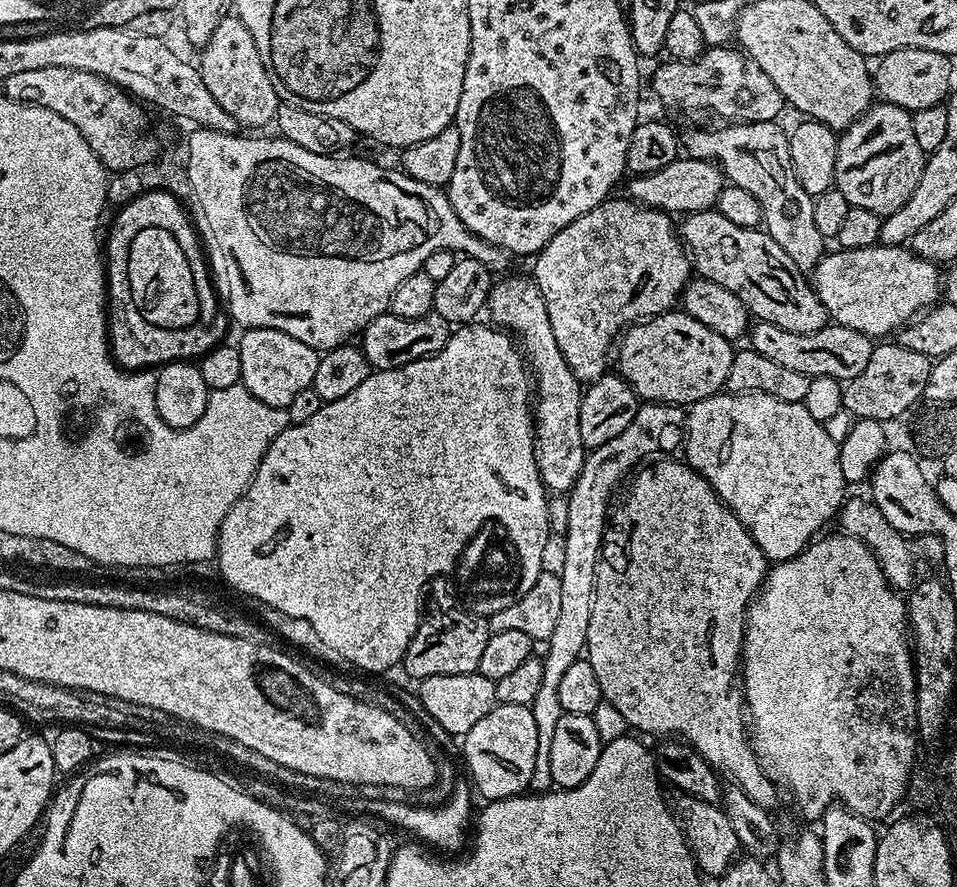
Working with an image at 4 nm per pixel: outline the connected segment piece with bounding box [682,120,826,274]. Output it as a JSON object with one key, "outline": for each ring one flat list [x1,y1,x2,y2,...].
{"outline":[[776,120,766,122,732,122,727,126,716,126,713,132,696,128,683,133,682,148,693,160,710,160,719,164,727,183,742,186,758,198,764,215,763,231,767,232,782,250,799,266,801,272,808,274,815,269,820,257,825,255,826,238,818,234,814,226,814,197,806,194,794,174,794,162,790,162,788,132,779,128]]}

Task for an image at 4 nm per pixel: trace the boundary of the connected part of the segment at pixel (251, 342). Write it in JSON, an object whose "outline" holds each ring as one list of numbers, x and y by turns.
{"outline":[[250,328,241,333,238,347,244,388,250,390,254,398,266,402,266,406,288,409,290,401,301,390,312,387,314,370,318,370,321,353,306,346,306,342,298,342,298,338,290,338,290,334,282,334,282,330]]}

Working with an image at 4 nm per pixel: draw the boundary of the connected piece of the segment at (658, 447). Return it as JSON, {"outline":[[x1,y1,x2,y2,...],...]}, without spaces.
{"outline":[[641,403,638,414,634,414,630,426,626,426,626,430,622,430,622,434,618,434,618,438,610,438,610,442,606,442,606,446,593,448,585,455,582,470,574,482,572,491,567,493,570,511,566,521,566,534,562,538,564,557,561,558,560,566,558,566,562,584,562,610,559,611,558,624,555,626,554,632,546,641,548,653,543,653,542,656,544,662,542,686,538,686,538,694,534,694,534,702,530,706,534,714,534,726,538,726,538,758,534,762,534,774,528,783,528,788,533,793,547,792,553,787,552,775,550,774,550,742,554,739,554,729,558,727,558,718,562,715,560,699,558,698,558,682,562,682,562,674,566,674,566,670,570,670,570,666,574,666,574,662,581,659,588,642,590,610,594,610,594,594,596,593,596,567,600,565,600,547,604,544,604,533,610,520,610,509,613,507,613,505,611,506,612,495,615,494,616,487,624,479,624,483,629,479,630,473,637,465,652,458,647,458,647,456,652,456,655,452,664,452,660,454,675,453,672,451,675,448,677,451,684,443,685,428,686,412,681,405]]}

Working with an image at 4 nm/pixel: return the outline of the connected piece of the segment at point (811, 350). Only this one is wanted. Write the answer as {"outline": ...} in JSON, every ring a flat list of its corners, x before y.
{"outline":[[761,320,750,328,750,346,758,350,758,354,787,366,790,370,798,370,798,374,807,376,825,376,841,382,858,378,870,362,870,354,874,347,873,337,862,334,858,330,850,330,850,326,842,326,830,322,822,330,813,332,791,332,782,330,782,326,774,326,774,322]]}

